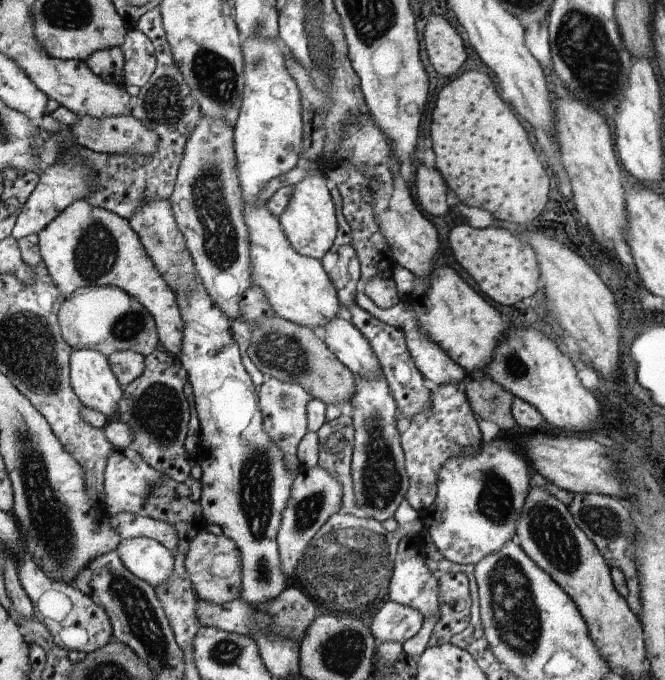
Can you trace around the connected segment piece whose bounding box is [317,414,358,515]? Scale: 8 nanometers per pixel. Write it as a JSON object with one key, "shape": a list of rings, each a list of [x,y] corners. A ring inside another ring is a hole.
{"shape":[[[340,415],[326,421],[318,430],[320,441],[318,466],[336,476],[343,488],[342,513],[358,514],[353,480],[351,458],[355,437],[352,417]]]}

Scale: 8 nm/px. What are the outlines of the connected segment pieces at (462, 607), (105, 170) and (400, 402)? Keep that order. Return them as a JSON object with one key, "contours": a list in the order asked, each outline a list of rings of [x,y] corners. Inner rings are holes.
{"contours":[[[[446,572],[439,578],[439,599],[441,604],[441,616],[438,619],[429,639],[429,646],[435,647],[450,643],[450,639],[462,632],[471,621],[471,594],[469,580],[461,572]]],[[[157,4],[152,5],[150,10],[138,19],[136,28],[140,29],[154,45],[157,63],[154,74],[134,99],[130,116],[138,119],[147,129],[159,136],[156,150],[149,155],[142,155],[97,153],[84,147],[77,148],[77,154],[85,165],[97,173],[97,189],[94,189],[84,200],[128,220],[135,210],[141,207],[144,199],[168,199],[172,194],[185,144],[202,119],[200,107],[192,98],[178,65],[173,61],[171,46]]],[[[351,304],[346,316],[350,317],[352,324],[370,343],[373,352],[378,357],[382,366],[381,372],[392,389],[391,393],[395,398],[397,414],[412,420],[419,412],[422,412],[431,404],[431,391],[424,385],[425,378],[417,369],[414,359],[408,350],[404,331],[377,319],[356,304]]]]}

